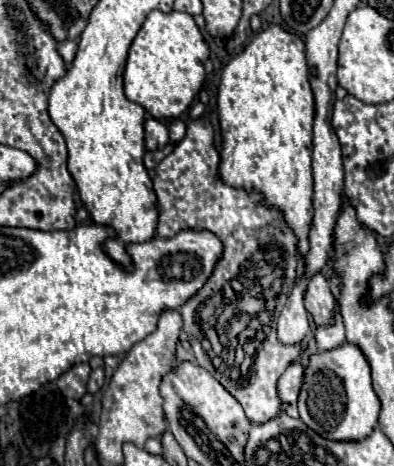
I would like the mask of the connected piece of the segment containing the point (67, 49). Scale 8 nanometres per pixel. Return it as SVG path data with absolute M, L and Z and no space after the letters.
M66 39L66 41L62 41L62 43L58 43L58 53L62 55L62 59L68 63L68 67L70 67L70 63L72 63L72 59L74 59L74 55L76 55L76 41L72 41L72 39Z

